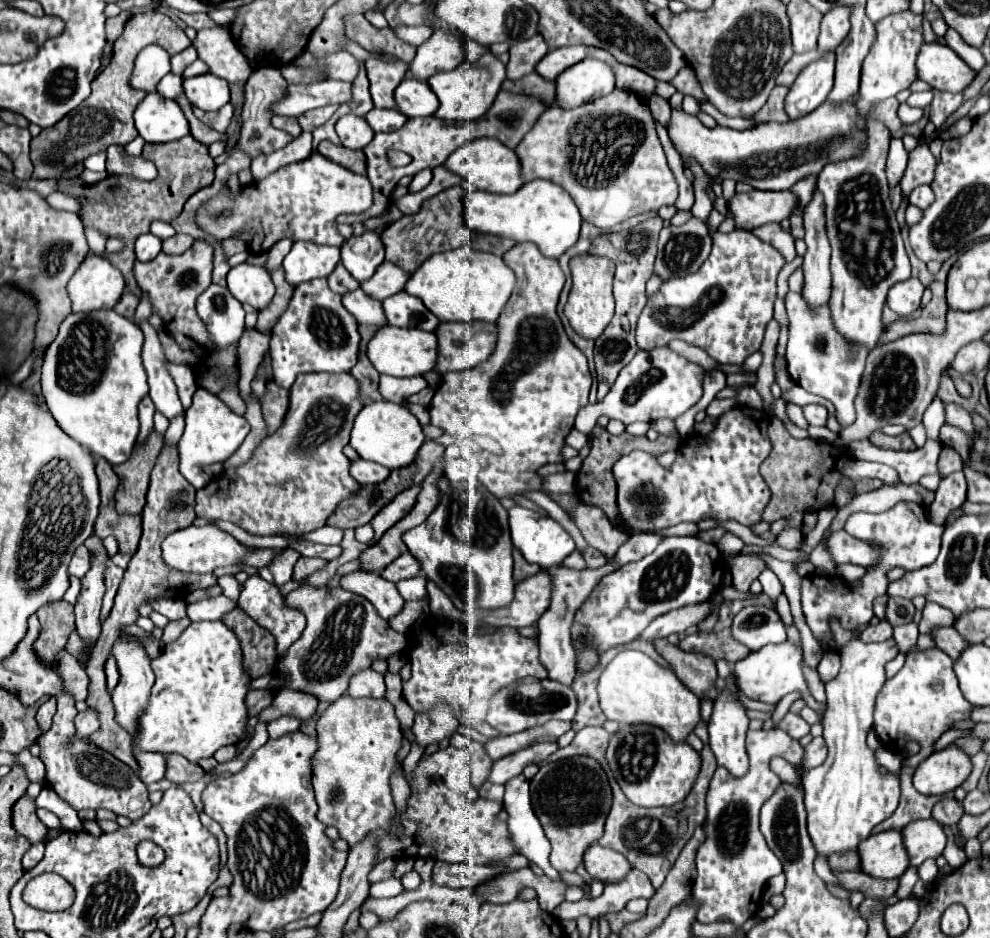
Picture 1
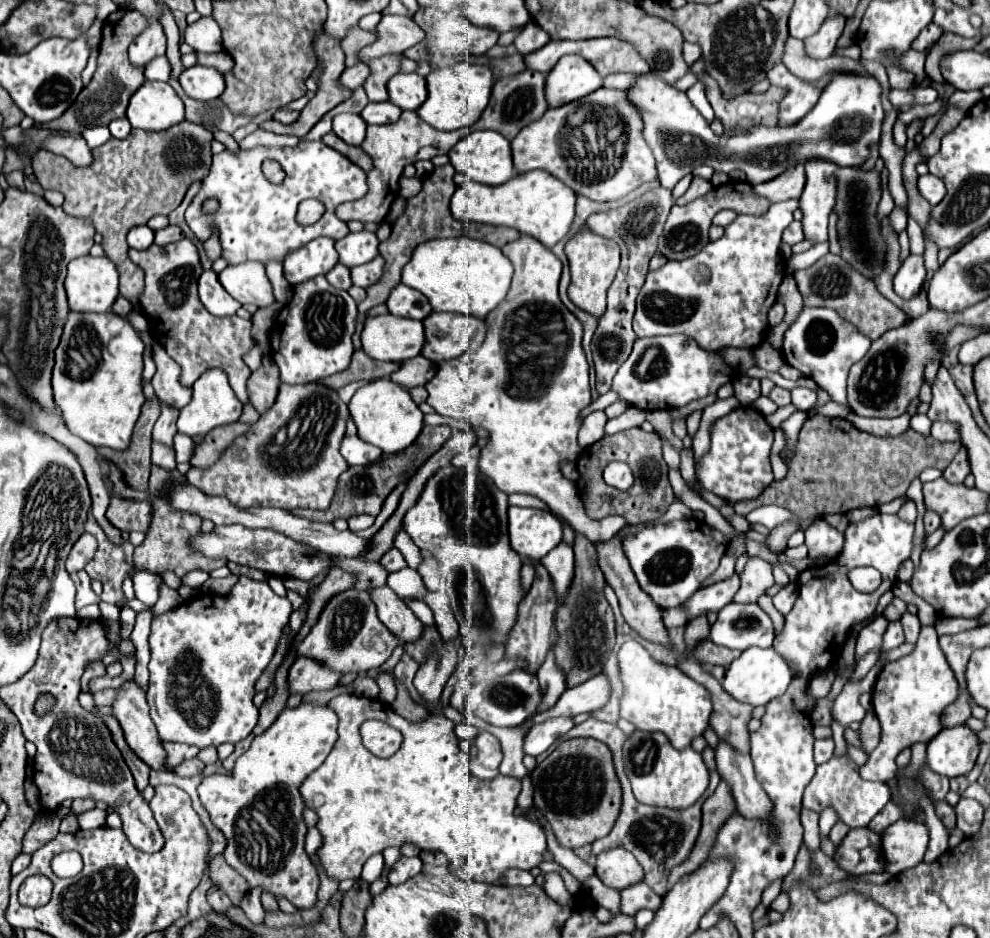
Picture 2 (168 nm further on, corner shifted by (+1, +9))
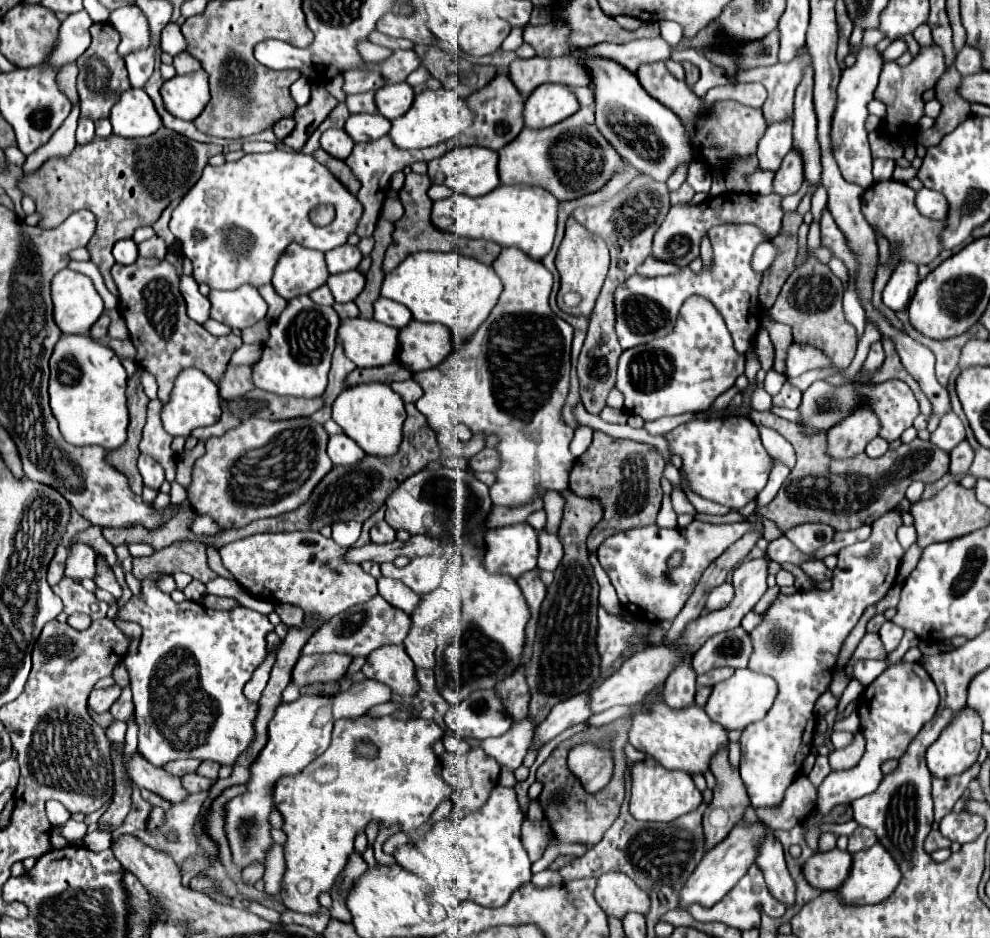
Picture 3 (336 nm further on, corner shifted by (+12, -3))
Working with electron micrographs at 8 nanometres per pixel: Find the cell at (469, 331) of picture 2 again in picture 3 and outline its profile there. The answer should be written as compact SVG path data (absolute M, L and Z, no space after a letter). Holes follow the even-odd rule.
M410 321L400 329L398 361L410 371L418 373L440 365L454 349L454 337L448 327L440 323Z

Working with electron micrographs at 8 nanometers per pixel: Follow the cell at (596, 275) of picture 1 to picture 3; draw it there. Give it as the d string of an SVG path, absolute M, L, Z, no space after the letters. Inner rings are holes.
M574 217L568 219L566 223L566 235L562 239L562 245L556 255L556 269L560 273L560 291L558 291L558 307L570 315L584 315L590 317L594 303L600 295L600 289L604 285L608 265L610 265L610 255L608 247L602 239L590 237L582 225L574 221Z

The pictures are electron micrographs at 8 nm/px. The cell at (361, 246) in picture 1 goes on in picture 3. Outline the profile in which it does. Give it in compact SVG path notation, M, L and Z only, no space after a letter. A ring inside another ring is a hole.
M348 243L326 253L328 271L330 271L332 275L352 271L352 269L356 269L356 267L360 265L360 261L362 261L360 249L358 249L358 247L352 247L352 245L348 245Z

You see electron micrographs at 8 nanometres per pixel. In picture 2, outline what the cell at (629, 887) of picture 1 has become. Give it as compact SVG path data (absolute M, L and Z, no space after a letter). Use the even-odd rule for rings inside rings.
M645 883L633 885L631 889L621 893L621 913L625 915L635 915L641 909L657 911L659 907L661 907L661 897Z

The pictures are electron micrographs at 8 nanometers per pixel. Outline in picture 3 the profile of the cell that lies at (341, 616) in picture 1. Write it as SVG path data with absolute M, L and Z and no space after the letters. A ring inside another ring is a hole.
M380 595L372 597L370 601L356 605L344 613L338 613L332 617L332 621L324 623L304 645L302 655L314 655L314 653L348 653L350 657L368 657L374 649L382 645L392 643L404 643L404 637L410 633L410 617L386 603Z

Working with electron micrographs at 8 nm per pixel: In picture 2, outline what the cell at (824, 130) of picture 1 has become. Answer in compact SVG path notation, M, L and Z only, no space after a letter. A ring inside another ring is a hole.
M653 73L639 75L635 79L635 83L627 89L627 99L631 101L631 105L643 119L643 137L655 155L661 185L667 189L673 189L681 177L689 175L699 165L711 165L711 167L715 167L715 171L723 171L723 173L729 173L733 169L743 169L747 173L747 181L751 185L771 181L777 175L781 175L785 169L789 169L791 165L795 165L799 161L807 161L811 157L827 157L829 161L835 161L841 167L859 167L869 159L871 147L879 143L881 123L883 123L881 93L883 93L883 89L873 75L869 77L869 75L857 75L857 73L839 73L825 87L817 105L797 125L793 125L793 127L755 127L755 129L747 129L747 131L737 129L733 133L725 133L723 137L717 137L711 131L709 123L693 107L693 103L689 101L689 97L683 91L675 89L673 85L667 85Z

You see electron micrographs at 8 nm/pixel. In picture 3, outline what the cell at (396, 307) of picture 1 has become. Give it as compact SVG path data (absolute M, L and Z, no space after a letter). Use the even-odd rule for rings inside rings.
M380 297L374 303L374 319L380 321L380 323L384 323L384 325L402 329L402 327L406 327L412 321L412 313L410 313L410 309L406 305L396 303L392 299Z

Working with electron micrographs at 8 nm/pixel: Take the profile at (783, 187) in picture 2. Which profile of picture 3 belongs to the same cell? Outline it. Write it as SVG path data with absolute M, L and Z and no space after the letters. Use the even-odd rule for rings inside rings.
M790 151L780 169L776 171L776 177L774 177L774 193L780 195L780 197L786 197L786 195L792 195L800 189L802 181L804 181L804 175L802 175L802 159L796 151Z

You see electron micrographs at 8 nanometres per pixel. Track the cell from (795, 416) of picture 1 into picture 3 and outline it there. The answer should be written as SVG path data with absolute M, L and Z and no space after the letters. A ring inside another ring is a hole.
M756 389L752 395L752 409L770 411L772 409L772 397L764 389Z

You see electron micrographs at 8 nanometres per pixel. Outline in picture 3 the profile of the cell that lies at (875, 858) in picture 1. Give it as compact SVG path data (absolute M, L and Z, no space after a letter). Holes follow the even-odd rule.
M832 849L828 853L814 853L804 865L804 877L810 885L828 891L838 889L852 871L852 855L848 851Z

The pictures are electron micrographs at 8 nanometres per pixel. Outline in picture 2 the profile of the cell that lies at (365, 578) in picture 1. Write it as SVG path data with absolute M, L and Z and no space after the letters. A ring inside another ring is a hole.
M387 585L371 589L369 593L377 605L379 619L401 641L403 647L407 643L415 643L423 635L423 623L419 623L411 609Z

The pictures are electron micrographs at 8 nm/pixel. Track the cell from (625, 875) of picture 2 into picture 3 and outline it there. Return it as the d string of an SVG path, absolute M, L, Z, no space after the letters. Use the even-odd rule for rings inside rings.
M602 873L598 877L594 897L606 915L614 915L618 919L628 911L648 911L648 895L624 873Z

